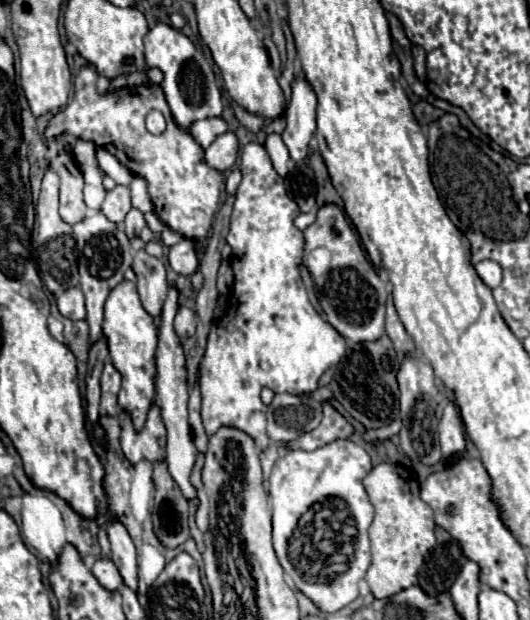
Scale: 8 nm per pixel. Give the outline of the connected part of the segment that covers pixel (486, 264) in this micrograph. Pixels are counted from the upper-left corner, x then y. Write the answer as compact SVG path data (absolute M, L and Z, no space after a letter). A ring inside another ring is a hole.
M482 260L474 268L476 268L478 276L482 278L482 282L488 288L498 288L498 284L502 282L502 268L500 268L498 262L494 262L494 260Z

